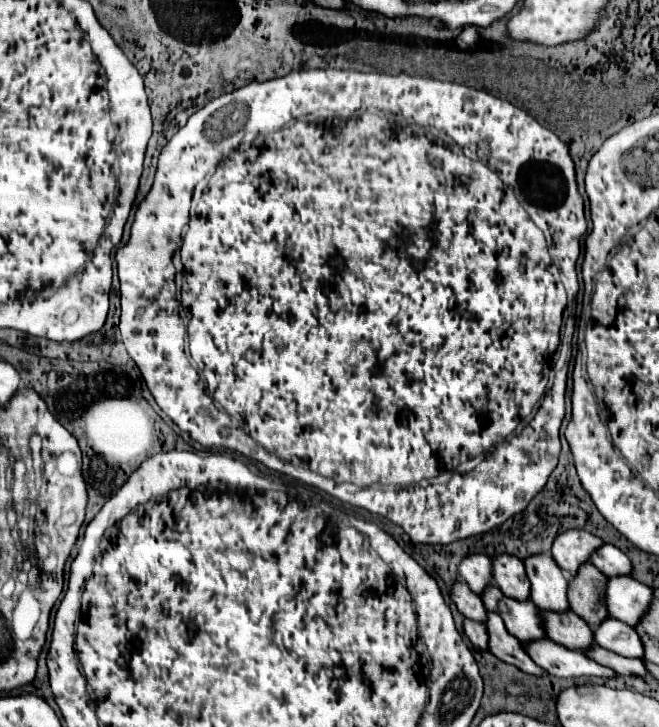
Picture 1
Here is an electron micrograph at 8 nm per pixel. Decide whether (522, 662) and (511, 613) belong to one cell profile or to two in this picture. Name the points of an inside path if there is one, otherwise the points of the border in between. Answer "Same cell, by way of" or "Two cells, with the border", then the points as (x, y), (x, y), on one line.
Two cells, with the border (489, 612), (498, 613), (502, 617), (508, 632), (518, 638), (523, 645)

